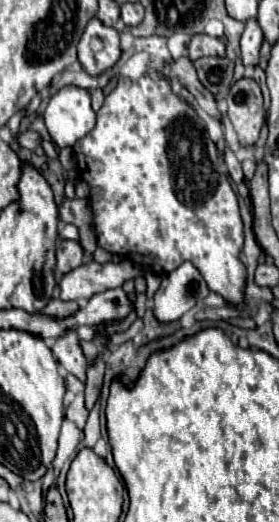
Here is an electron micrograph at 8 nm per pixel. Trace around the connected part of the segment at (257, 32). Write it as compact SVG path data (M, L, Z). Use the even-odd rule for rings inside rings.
M255 19L245 23L245 31L241 35L241 61L243 67L255 69L259 65L259 51L263 45L263 33Z

